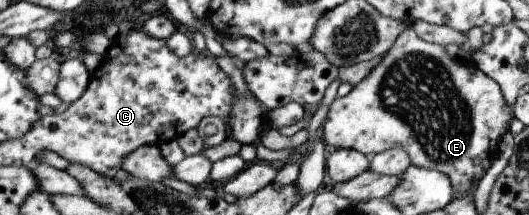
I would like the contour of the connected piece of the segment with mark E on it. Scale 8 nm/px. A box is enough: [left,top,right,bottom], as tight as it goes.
[320,25,513,199]

